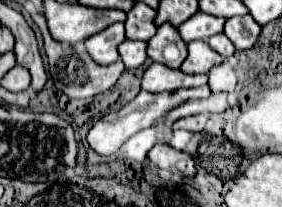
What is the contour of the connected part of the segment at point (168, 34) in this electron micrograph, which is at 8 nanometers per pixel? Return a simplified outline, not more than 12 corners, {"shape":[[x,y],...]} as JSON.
{"shape":[[163,23],[149,39],[147,55],[167,67],[187,57],[177,27]]}

